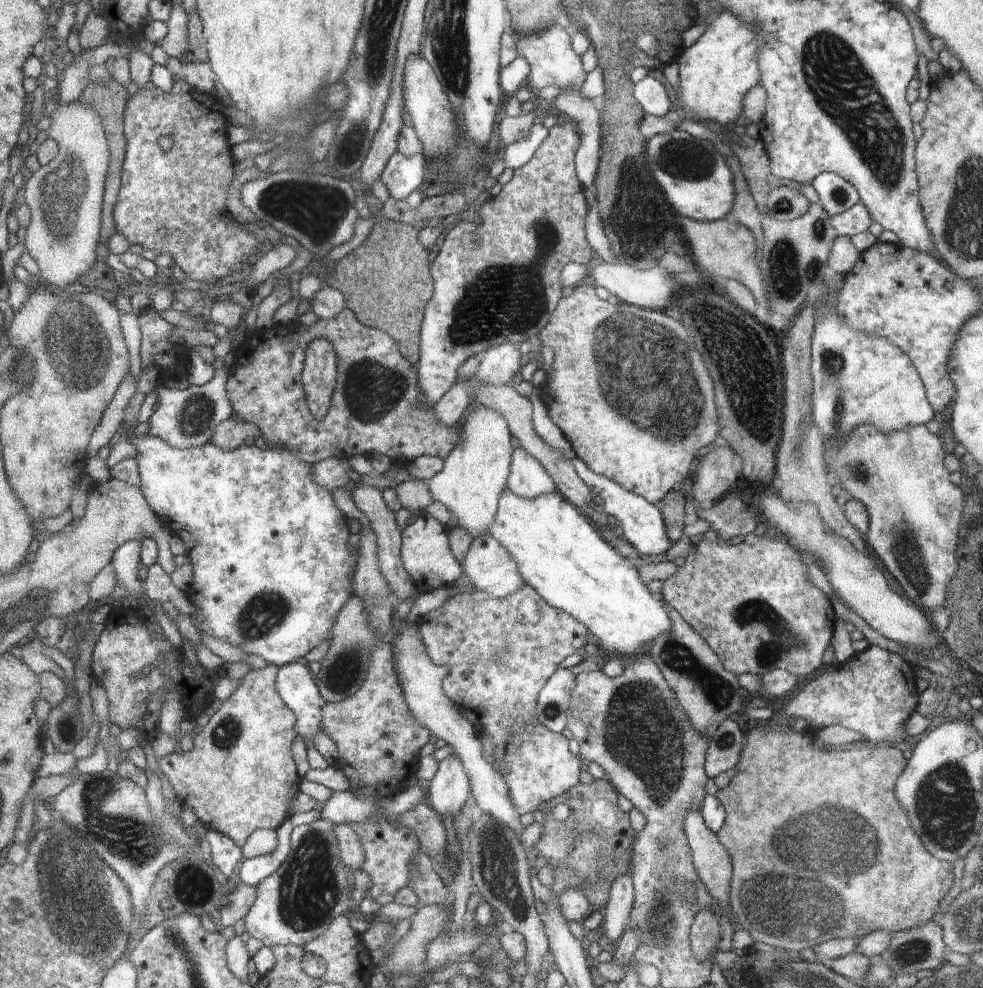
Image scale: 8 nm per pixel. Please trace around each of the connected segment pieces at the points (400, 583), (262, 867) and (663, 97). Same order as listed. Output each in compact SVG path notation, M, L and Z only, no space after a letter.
M362 475L362 479L355 482L356 487L351 492L351 496L356 508L364 514L365 518L368 518L372 530L378 537L380 570L382 570L384 578L390 585L391 592L395 593L396 598L403 601L405 598L412 596L413 593L416 593L417 590L401 559L401 530L397 527L395 514L384 502L382 493L378 488L370 484L365 476Z
M284 820L282 826L275 830L277 832L277 847L270 854L244 859L236 880L256 886L263 878L278 870L288 856L292 829L292 823Z
M650 73L635 84L634 97L646 114L663 117L672 109L672 92L668 89L667 85Z

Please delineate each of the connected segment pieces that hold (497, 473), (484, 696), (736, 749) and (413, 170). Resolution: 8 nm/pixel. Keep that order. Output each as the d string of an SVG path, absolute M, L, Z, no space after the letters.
M472 405L461 421L460 428L462 428L462 439L459 440L458 446L443 460L442 470L424 482L428 485L433 500L442 502L452 514L455 514L457 523L453 526L460 526L473 538L479 538L480 535L487 534L488 530L492 528L496 516L498 516L499 500L507 488L511 460L515 449L510 443L512 435L507 421L501 412L489 406Z
M530 585L506 598L493 597L484 591L456 593L440 608L430 611L417 623L430 660L448 669L443 680L446 696L460 706L460 714L476 728L480 740L484 735L494 744L492 766L506 783L510 800L521 816L533 812L542 802L563 795L580 780L580 760L568 750L565 733L548 730L536 716L540 690L556 672L558 664L574 653L583 653L588 629L563 609L549 605Z
M728 718L709 736L705 772L714 778L728 769L736 768L744 748L746 735L740 726Z
M397 148L379 178L386 185L389 196L404 200L414 190L420 189L425 179L425 161L423 153L407 155Z

